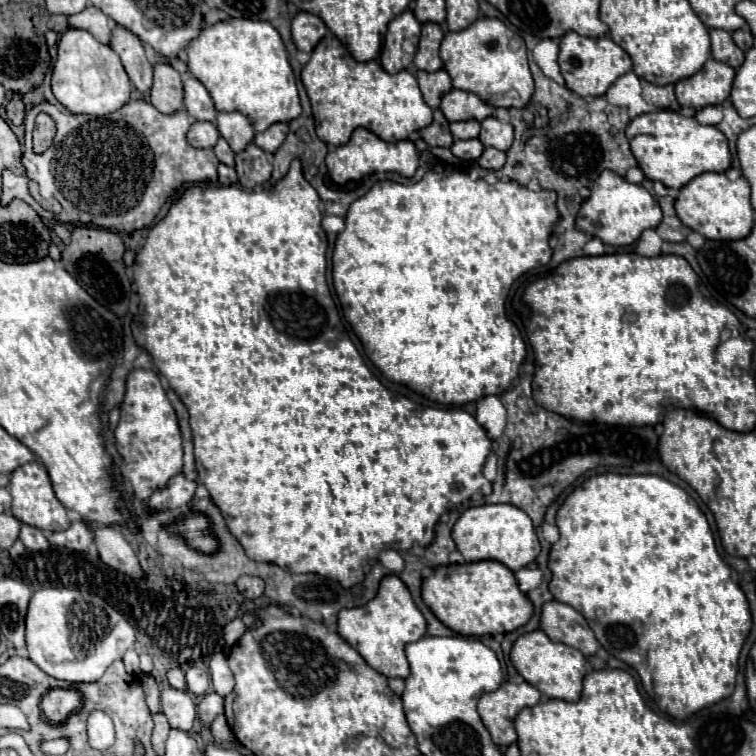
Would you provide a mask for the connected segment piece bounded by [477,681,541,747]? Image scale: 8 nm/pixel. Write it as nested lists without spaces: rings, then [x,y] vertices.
[[[505,681],[497,691],[485,693],[479,703],[477,711],[489,729],[493,743],[499,747],[507,747],[517,741],[517,733],[513,721],[517,713],[525,707],[533,707],[541,701],[541,693],[529,683],[509,683]]]

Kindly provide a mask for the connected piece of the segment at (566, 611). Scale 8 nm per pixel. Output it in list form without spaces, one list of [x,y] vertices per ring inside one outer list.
[[[549,601],[543,605],[541,629],[549,635],[549,639],[577,647],[585,657],[597,655],[601,649],[591,627],[585,623],[585,617],[561,601]]]

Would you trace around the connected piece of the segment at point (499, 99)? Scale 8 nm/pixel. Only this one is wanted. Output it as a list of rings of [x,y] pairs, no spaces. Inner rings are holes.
[[[481,17],[463,31],[449,31],[441,43],[441,59],[455,89],[477,93],[495,107],[521,109],[533,95],[533,77],[527,65],[525,41],[499,19]]]

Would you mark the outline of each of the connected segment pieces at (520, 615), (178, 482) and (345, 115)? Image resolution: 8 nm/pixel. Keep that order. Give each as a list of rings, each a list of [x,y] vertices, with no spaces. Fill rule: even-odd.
[[[499,561],[437,567],[431,577],[423,579],[421,589],[423,601],[437,615],[437,619],[465,637],[509,633],[523,627],[533,617],[531,599],[519,589],[513,571]]]
[[[177,473],[163,489],[153,491],[153,495],[149,497],[149,505],[157,511],[175,511],[177,507],[185,509],[193,499],[195,489],[197,481],[191,481],[183,473]]]
[[[327,35],[317,43],[309,63],[301,71],[301,81],[311,99],[317,135],[333,147],[345,145],[357,127],[365,127],[381,139],[395,143],[433,121],[433,109],[423,101],[413,73],[405,69],[389,75],[379,61],[359,63],[335,35]]]

